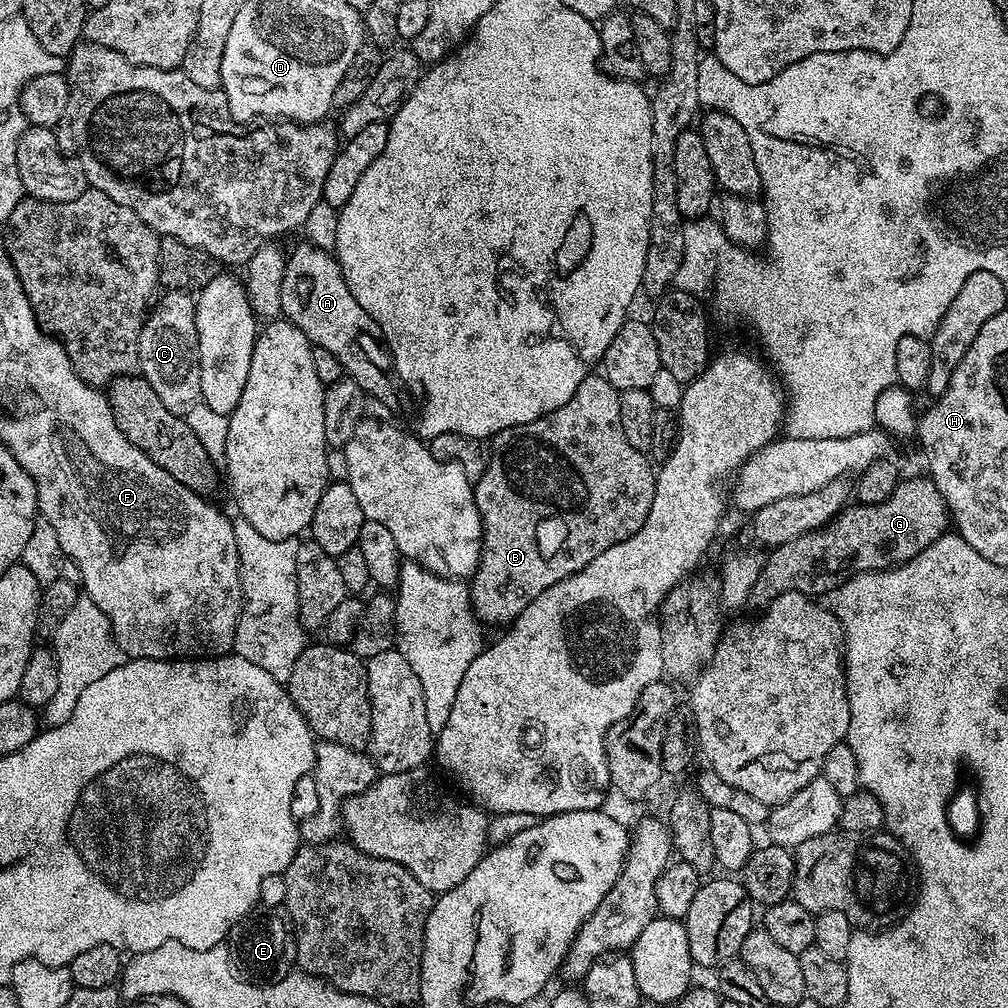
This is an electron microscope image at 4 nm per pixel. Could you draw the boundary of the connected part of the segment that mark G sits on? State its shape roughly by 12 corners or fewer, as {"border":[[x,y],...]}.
{"border":[[927,475],[782,542],[748,604],[827,597],[922,554],[950,528]]}

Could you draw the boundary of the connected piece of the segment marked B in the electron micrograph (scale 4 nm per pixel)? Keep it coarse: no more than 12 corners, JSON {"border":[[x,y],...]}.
{"border":[[593,374],[491,437],[481,625],[646,522],[656,472]]}

